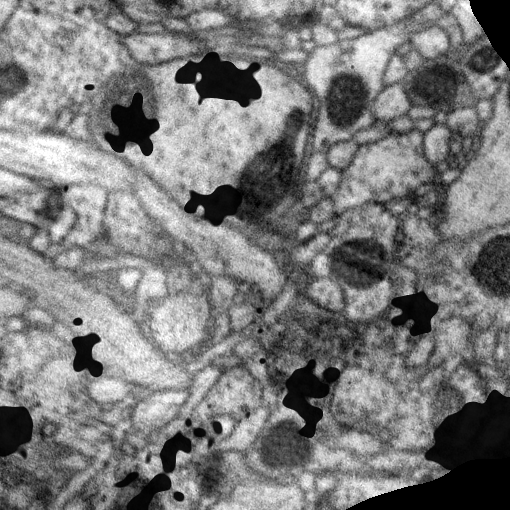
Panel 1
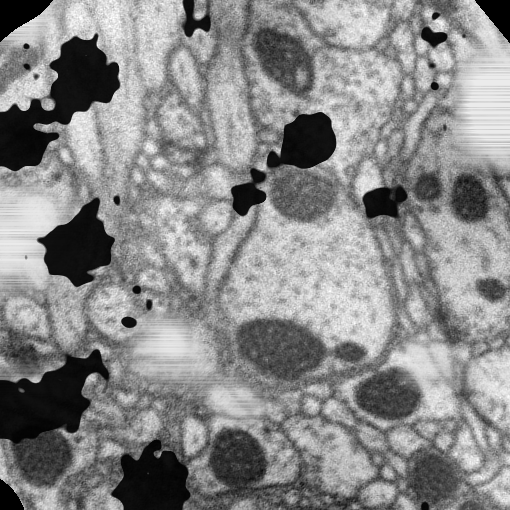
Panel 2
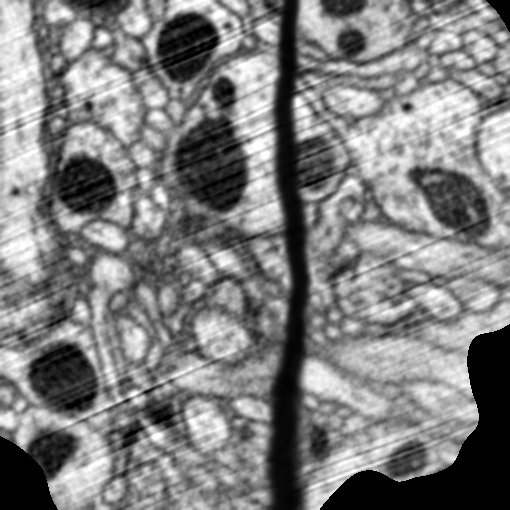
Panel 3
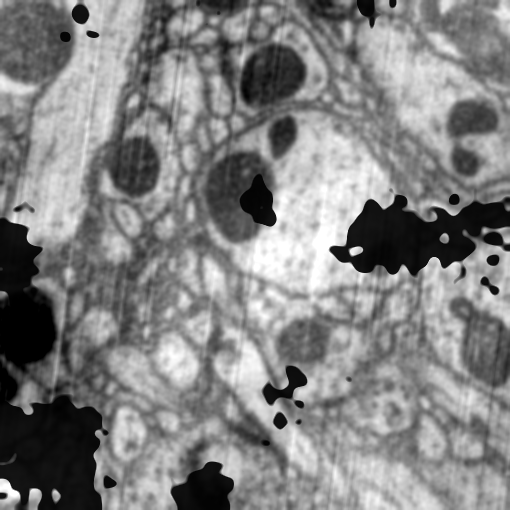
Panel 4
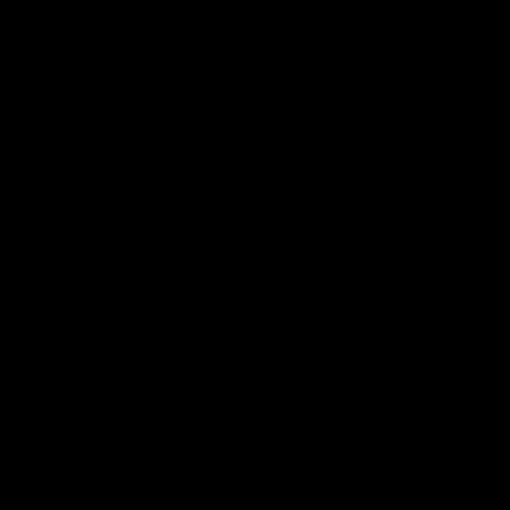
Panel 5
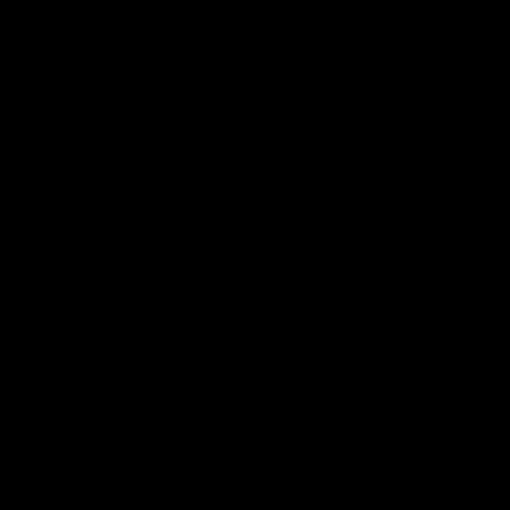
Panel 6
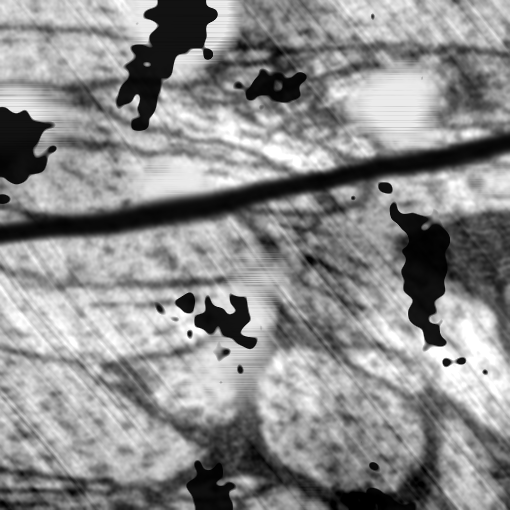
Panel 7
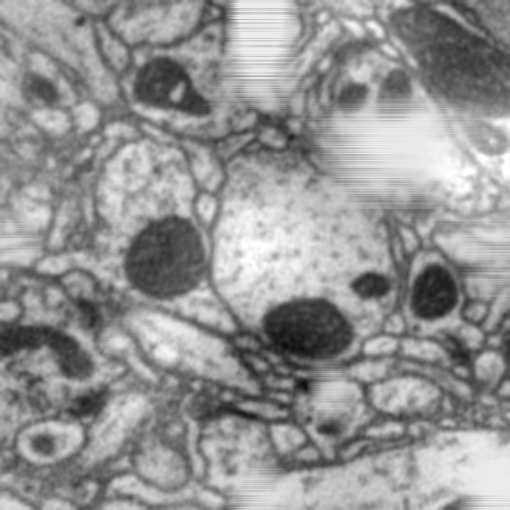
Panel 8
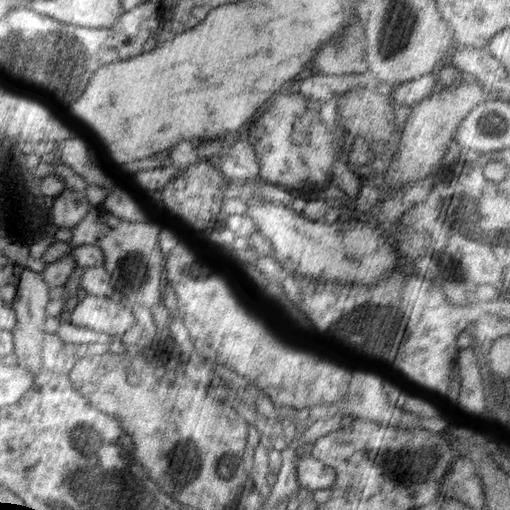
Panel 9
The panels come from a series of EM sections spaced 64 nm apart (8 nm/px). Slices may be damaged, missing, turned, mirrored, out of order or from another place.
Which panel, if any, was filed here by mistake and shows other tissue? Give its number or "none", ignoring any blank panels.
7

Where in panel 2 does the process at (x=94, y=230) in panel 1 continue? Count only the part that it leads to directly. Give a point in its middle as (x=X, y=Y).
(x=217, y=180)

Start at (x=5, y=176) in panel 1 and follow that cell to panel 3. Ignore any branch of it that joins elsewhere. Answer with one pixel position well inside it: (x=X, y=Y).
(x=440, y=302)

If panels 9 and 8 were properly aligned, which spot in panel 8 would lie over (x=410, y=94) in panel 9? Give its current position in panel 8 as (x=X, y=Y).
(x=120, y=481)

